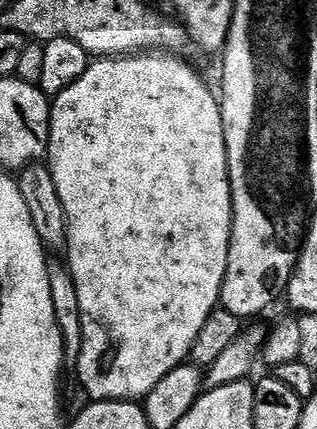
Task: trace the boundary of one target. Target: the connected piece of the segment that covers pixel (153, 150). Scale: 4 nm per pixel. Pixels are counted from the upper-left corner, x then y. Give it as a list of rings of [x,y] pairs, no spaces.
[[[161,53],[161,54],[159,54],[159,55],[158,55],[158,57],[145,57],[145,56],[149,56],[149,55],[118,55],[118,56],[115,56],[115,57],[107,57],[107,58],[104,58],[104,59],[97,59],[97,60],[94,60],[94,61],[93,61],[93,62],[92,62],[92,63],[90,63],[90,65],[89,65],[89,66],[88,66],[88,67],[87,67],[87,71],[83,71],[83,75],[82,75],[82,76],[81,76],[81,77],[80,77],[80,78],[79,78],[79,79],[75,79],[75,83],[71,83],[71,87],[67,87],[67,88],[66,88],[66,89],[65,89],[65,90],[64,90],[64,91],[63,91],[63,92],[61,92],[61,94],[60,94],[60,95],[58,95],[58,96],[57,96],[57,97],[54,97],[54,98],[52,98],[52,101],[51,101],[51,112],[50,112],[50,114],[49,114],[49,152],[48,152],[48,154],[47,154],[47,164],[48,164],[48,167],[49,167],[49,170],[50,170],[50,171],[51,171],[51,175],[52,175],[52,176],[53,176],[53,178],[54,178],[54,179],[55,179],[55,188],[57,188],[57,189],[58,189],[58,191],[59,191],[59,199],[63,199],[63,211],[67,211],[67,258],[68,258],[68,257],[69,257],[69,262],[67,262],[67,268],[68,268],[68,270],[69,270],[69,274],[71,274],[71,276],[73,276],[73,282],[74,282],[74,283],[75,283],[75,291],[79,291],[79,311],[80,311],[80,312],[81,312],[81,314],[82,314],[82,315],[83,315],[83,351],[82,351],[82,352],[81,352],[81,354],[80,354],[80,355],[79,355],[79,359],[78,359],[78,360],[77,360],[77,363],[76,363],[76,366],[75,366],[75,372],[77,372],[77,377],[78,377],[78,379],[79,379],[79,380],[81,380],[81,385],[82,385],[82,387],[83,387],[83,388],[85,388],[85,393],[86,393],[86,395],[87,395],[87,396],[89,396],[89,398],[88,398],[88,400],[89,400],[89,401],[90,401],[90,402],[95,402],[95,401],[137,401],[137,400],[138,400],[138,399],[142,399],[142,398],[141,398],[141,397],[145,397],[145,398],[148,398],[148,397],[149,397],[149,396],[150,396],[150,394],[152,394],[152,392],[153,392],[153,389],[154,389],[154,387],[156,387],[156,385],[157,385],[157,384],[158,384],[158,383],[159,383],[159,379],[163,379],[163,375],[167,375],[167,374],[168,374],[168,373],[170,373],[170,371],[171,371],[171,370],[172,370],[172,369],[174,369],[174,367],[175,367],[175,366],[177,366],[177,365],[180,365],[180,364],[182,364],[182,362],[184,362],[184,361],[185,361],[185,360],[186,360],[186,358],[188,358],[188,357],[189,357],[189,356],[190,356],[190,354],[192,354],[192,352],[193,352],[193,344],[194,344],[194,343],[195,343],[195,339],[196,339],[196,338],[197,338],[197,336],[198,336],[198,335],[199,335],[199,331],[203,331],[203,323],[207,323],[207,319],[208,319],[208,318],[209,318],[209,317],[210,317],[210,316],[211,316],[211,314],[213,314],[213,311],[214,311],[214,309],[216,309],[216,308],[218,308],[218,305],[219,305],[219,302],[220,302],[220,300],[221,300],[221,288],[222,288],[222,287],[223,287],[223,279],[224,279],[224,278],[225,278],[225,276],[226,276],[226,275],[227,275],[227,255],[228,255],[228,254],[229,254],[229,248],[230,248],[230,247],[231,247],[231,231],[232,231],[232,230],[233,230],[233,196],[232,196],[232,195],[231,195],[231,183],[230,183],[230,182],[229,182],[229,160],[228,160],[228,159],[227,159],[227,143],[226,143],[226,142],[225,142],[225,132],[224,132],[224,131],[223,131],[223,115],[222,115],[222,114],[221,114],[221,102],[220,102],[220,100],[219,100],[219,97],[218,97],[218,94],[217,94],[217,93],[216,93],[216,92],[214,92],[214,90],[213,90],[213,93],[212,93],[212,91],[211,91],[211,90],[209,90],[209,85],[208,85],[208,83],[207,83],[207,82],[205,82],[205,81],[204,81],[204,79],[203,79],[203,78],[201,78],[201,77],[200,77],[200,75],[199,75],[199,74],[197,74],[197,73],[196,73],[196,71],[195,71],[195,70],[193,70],[193,69],[192,69],[192,67],[191,67],[191,66],[189,66],[189,65],[188,65],[188,63],[187,63],[187,62],[185,62],[185,61],[184,61],[184,59],[183,59],[183,58],[181,58],[181,57],[176,57],[176,55],[175,55],[175,54],[173,54],[173,53]]]

